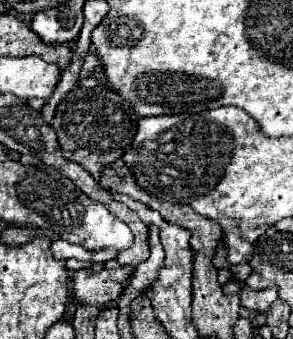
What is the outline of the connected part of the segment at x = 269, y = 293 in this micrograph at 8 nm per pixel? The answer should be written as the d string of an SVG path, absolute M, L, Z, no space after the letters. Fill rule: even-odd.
M243 282L237 294L239 294L241 306L245 306L249 310L265 310L267 312L271 308L271 304L277 300L277 288L275 286L271 286L267 290L253 290Z

